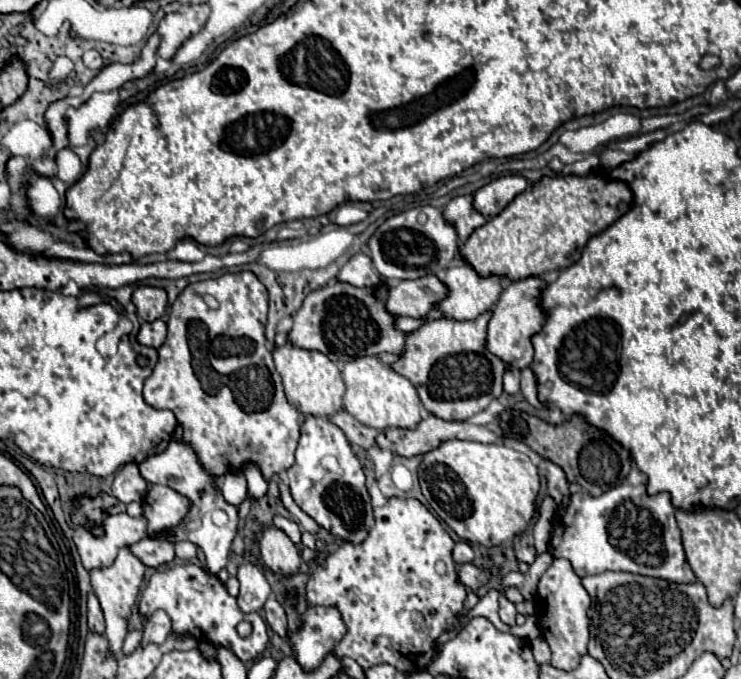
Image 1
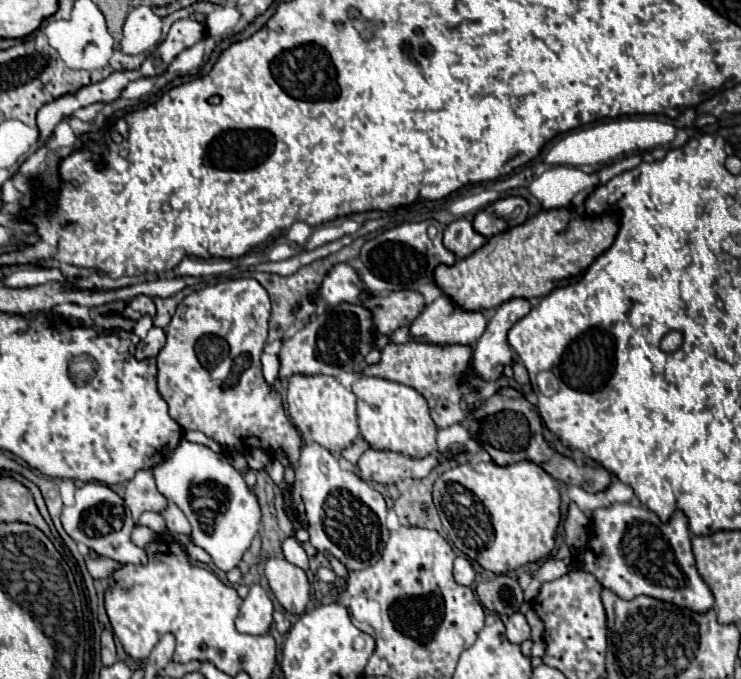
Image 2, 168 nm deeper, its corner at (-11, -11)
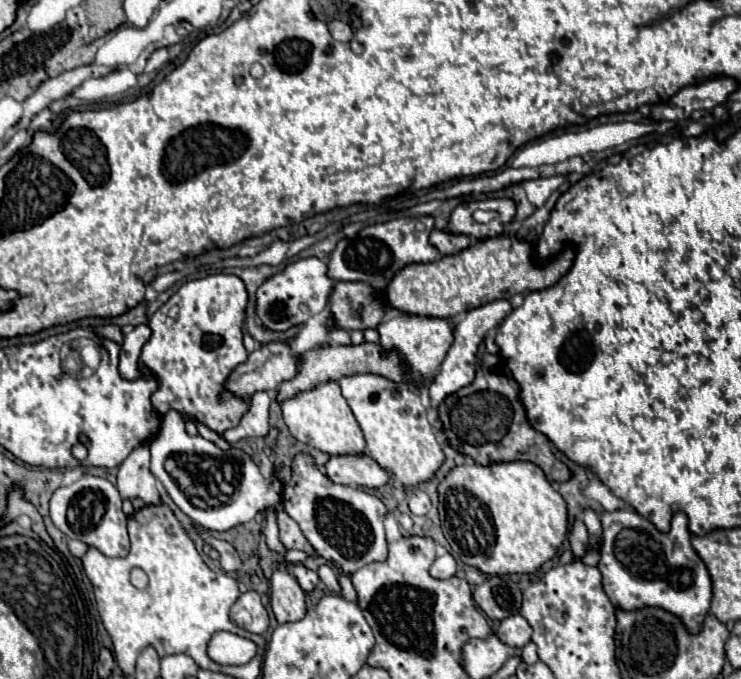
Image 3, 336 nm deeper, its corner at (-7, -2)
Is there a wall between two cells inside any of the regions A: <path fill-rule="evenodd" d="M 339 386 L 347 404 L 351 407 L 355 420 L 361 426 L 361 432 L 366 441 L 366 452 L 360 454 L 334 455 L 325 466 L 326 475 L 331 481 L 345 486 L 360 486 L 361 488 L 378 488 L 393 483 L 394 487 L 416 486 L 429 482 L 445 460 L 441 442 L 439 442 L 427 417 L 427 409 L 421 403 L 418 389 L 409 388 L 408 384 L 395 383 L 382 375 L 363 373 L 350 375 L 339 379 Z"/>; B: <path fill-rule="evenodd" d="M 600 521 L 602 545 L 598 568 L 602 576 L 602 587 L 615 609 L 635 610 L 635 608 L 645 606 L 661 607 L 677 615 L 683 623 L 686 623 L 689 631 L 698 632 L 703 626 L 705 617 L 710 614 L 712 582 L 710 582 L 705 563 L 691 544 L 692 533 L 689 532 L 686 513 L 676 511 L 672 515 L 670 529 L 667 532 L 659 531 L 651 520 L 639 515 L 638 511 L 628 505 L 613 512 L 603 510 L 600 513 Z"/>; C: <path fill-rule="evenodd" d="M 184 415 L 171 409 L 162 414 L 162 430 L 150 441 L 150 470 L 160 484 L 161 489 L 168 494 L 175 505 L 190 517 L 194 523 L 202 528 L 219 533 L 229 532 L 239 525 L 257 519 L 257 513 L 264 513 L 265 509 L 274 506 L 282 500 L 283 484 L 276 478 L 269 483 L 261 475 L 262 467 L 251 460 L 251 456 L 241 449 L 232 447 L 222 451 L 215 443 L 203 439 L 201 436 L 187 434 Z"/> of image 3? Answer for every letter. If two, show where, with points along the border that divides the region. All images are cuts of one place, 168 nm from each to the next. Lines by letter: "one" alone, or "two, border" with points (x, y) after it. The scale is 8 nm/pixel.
A: two, border (366, 452), (392, 473), (393, 482)
B: one
C: one

